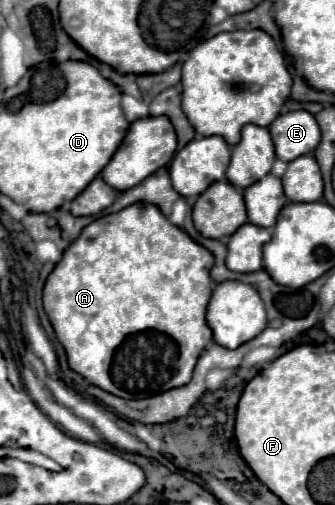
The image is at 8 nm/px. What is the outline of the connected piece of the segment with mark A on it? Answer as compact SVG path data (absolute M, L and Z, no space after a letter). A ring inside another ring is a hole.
M135 203L89 223L63 253L63 259L47 277L43 289L43 307L59 343L67 351L69 367L83 375L89 383L115 395L117 385L111 381L109 367L115 349L123 341L123 335L159 331L177 343L173 371L165 373L165 391L187 385L201 351L211 341L211 329L205 321L205 309L211 297L211 267L213 255L203 245L197 245L185 231L171 225L155 205Z

